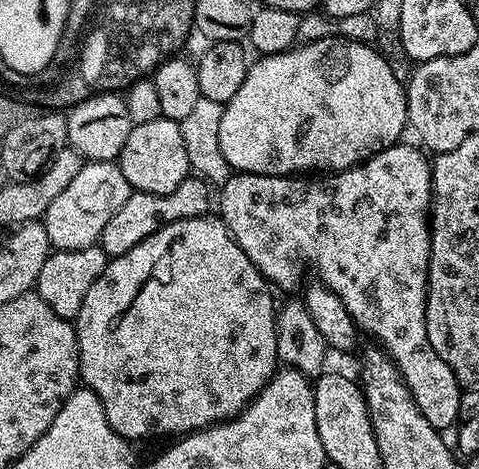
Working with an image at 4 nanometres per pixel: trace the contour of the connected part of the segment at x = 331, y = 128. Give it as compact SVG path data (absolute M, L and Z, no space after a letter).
M323 37L315 42L296 44L283 53L264 53L258 59L252 60L247 66L245 83L237 90L237 95L229 99L223 106L223 114L220 121L220 149L225 161L232 170L241 173L256 173L257 175L269 175L270 177L286 177L288 175L303 175L308 171L338 171L351 169L360 165L362 161L370 159L374 153L380 153L391 145L400 144L399 137L408 128L407 124L407 91L404 82L399 81L395 69L371 46L367 41L350 41L348 37Z

